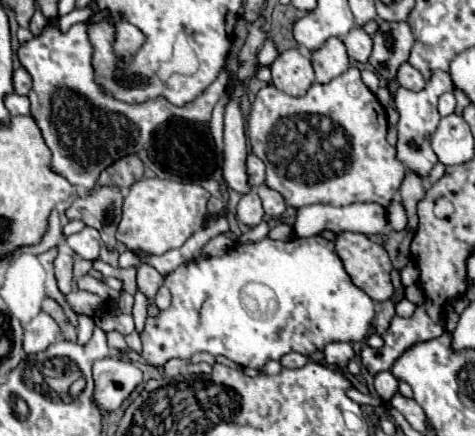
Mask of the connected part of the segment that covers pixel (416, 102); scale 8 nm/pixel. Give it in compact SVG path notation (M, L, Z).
M442 70L438 72L432 72L430 78L426 80L426 86L420 90L420 92L410 92L406 88L398 88L396 94L394 94L394 104L396 104L396 110L400 114L400 122L398 122L398 160L404 162L412 172L416 172L418 176L426 178L428 172L434 168L434 164L438 162L432 146L430 146L430 136L434 134L438 122L440 122L440 114L436 110L436 104L438 104L438 96L452 90L454 84L450 80L450 76Z

